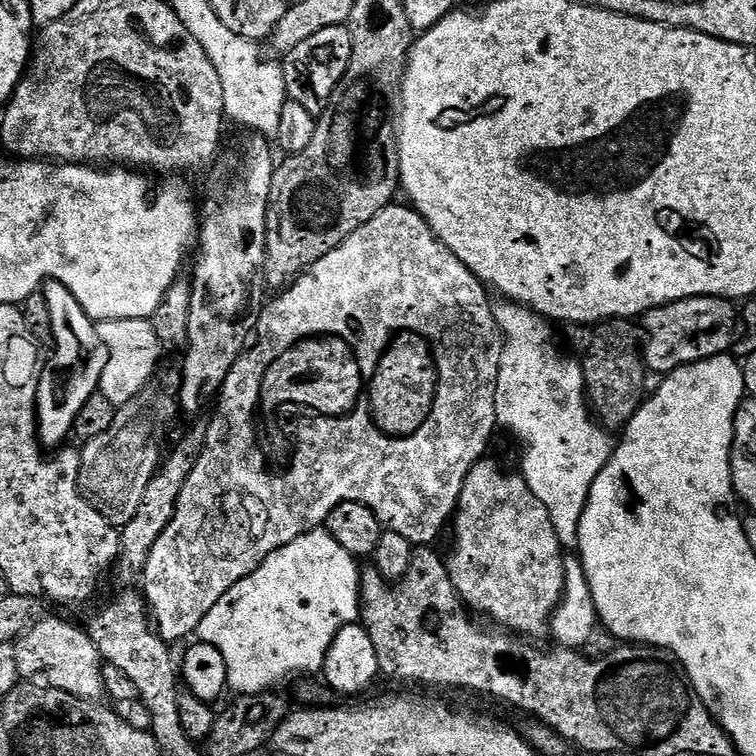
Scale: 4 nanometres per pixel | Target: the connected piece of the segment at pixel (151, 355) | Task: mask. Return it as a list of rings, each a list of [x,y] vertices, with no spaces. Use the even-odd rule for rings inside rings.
[[[101,320],[97,323],[96,329],[108,351],[106,370],[102,370],[98,391],[106,398],[110,398],[114,405],[130,402],[141,390],[153,383],[152,375],[160,364],[162,349],[152,321]]]

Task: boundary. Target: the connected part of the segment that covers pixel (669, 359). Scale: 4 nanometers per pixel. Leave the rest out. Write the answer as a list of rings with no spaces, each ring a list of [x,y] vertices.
[[[695,296],[651,308],[642,317],[642,360],[647,371],[667,374],[699,360],[725,355],[738,331],[737,305],[717,296]]]

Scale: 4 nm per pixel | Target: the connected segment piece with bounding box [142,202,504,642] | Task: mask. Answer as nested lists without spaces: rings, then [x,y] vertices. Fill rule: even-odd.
[[[399,202],[389,204],[377,216],[370,218],[370,222],[366,222],[366,226],[354,230],[354,234],[350,234],[350,238],[346,238],[346,242],[342,242],[334,250],[330,250],[330,254],[326,254],[318,262],[311,264],[307,272],[300,273],[289,287],[277,295],[280,296],[277,300],[269,299],[264,304],[255,330],[256,341],[234,363],[225,384],[221,386],[218,399],[214,404],[216,413],[213,414],[212,420],[207,421],[208,432],[202,454],[198,458],[194,470],[190,470],[190,478],[186,478],[186,486],[182,486],[182,494],[178,494],[178,502],[174,510],[174,518],[170,518],[170,526],[166,526],[166,530],[162,530],[158,542],[154,542],[154,550],[150,550],[150,558],[142,573],[142,579],[144,579],[142,595],[150,609],[150,616],[154,621],[154,631],[161,640],[173,642],[172,640],[185,639],[184,641],[187,641],[189,639],[187,636],[191,637],[195,633],[202,618],[206,618],[206,614],[210,614],[210,610],[214,610],[214,602],[218,602],[218,598],[222,598],[222,594],[226,594],[226,590],[230,590],[238,582],[242,582],[242,578],[254,574],[254,570],[258,570],[258,566],[262,566],[262,562],[266,558],[270,558],[270,554],[274,554],[282,546],[294,542],[294,538],[307,532],[317,531],[340,504],[358,502],[362,506],[366,506],[378,518],[381,529],[402,534],[413,546],[435,545],[437,543],[435,540],[443,534],[444,527],[447,524],[449,527],[456,511],[456,503],[462,494],[462,486],[466,482],[466,474],[479,460],[485,459],[487,452],[484,451],[487,450],[492,435],[498,432],[496,387],[498,386],[500,359],[504,349],[504,334],[492,313],[493,301],[488,300],[490,292],[486,285],[436,237],[434,230],[430,230],[430,226],[420,217],[415,208],[401,204]],[[288,338],[298,338],[298,342],[304,342],[310,338],[330,338],[332,344],[354,346],[354,364],[338,364],[338,366],[324,364],[322,372],[314,372],[314,374],[302,372],[302,378],[306,378],[306,394],[322,394],[322,404],[332,404],[332,412],[312,412],[310,420],[302,428],[306,438],[296,444],[296,450],[290,458],[288,468],[274,470],[274,472],[270,472],[268,478],[257,478],[256,454],[252,454],[254,446],[250,442],[252,428],[256,428],[252,412],[230,412],[230,410],[234,404],[236,406],[246,404],[242,400],[252,400],[250,396],[254,396],[254,394],[250,394],[248,390],[250,390],[254,378],[258,378],[258,372],[262,372],[262,370],[264,370],[264,378],[268,378],[270,370],[276,366],[276,362],[270,362],[270,360],[274,360],[276,352],[280,352],[284,346],[288,346]],[[245,381],[248,390],[246,390],[246,394],[242,394],[242,384]]]

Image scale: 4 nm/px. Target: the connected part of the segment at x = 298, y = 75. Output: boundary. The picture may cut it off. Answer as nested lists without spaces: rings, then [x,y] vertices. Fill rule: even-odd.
[[[332,25],[311,35],[283,57],[282,67],[288,99],[298,102],[310,115],[319,118],[326,110],[328,100],[334,94],[338,82],[346,74],[346,66],[352,60],[352,43],[345,25]]]

